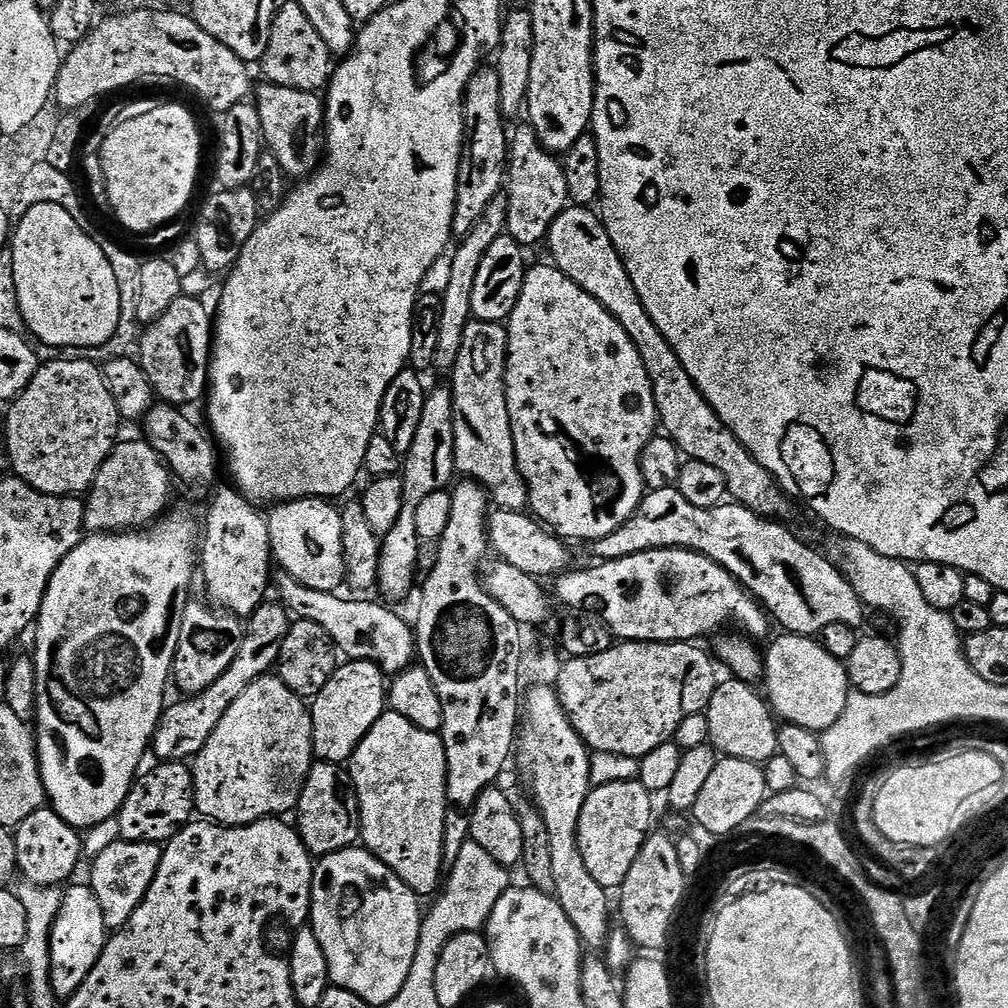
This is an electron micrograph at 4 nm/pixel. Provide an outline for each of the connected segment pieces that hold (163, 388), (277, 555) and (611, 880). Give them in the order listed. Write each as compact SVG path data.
M181 294L177 300L170 302L170 310L141 331L138 359L153 393L163 403L185 406L205 399L208 369L212 363L213 335L214 316L210 308L188 294Z
M307 496L301 500L283 501L266 516L273 561L279 571L290 574L290 578L310 590L336 592L346 584L348 571L342 550L341 509L332 504L335 503L328 498Z
M640 780L598 784L588 793L578 820L578 844L586 870L594 877L598 886L609 890L619 889L634 866L634 858L647 842L652 825L653 793L648 792Z

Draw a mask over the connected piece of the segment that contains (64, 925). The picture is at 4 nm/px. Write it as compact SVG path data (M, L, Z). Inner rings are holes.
M87 883L75 884L68 886L73 888L63 889L60 913L50 934L50 978L52 988L60 998L72 996L82 982L86 982L110 935L102 918L102 906L98 906L98 898L94 898L94 890Z

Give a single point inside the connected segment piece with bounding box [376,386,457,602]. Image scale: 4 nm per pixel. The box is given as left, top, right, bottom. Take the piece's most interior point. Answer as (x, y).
(428, 467)

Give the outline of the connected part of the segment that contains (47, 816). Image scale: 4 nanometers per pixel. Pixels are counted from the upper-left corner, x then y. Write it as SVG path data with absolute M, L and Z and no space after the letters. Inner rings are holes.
M43 806L30 814L14 829L17 844L17 866L19 875L27 883L43 888L55 888L71 881L76 867L82 859L82 836L69 826L50 806ZM69 879L69 880L68 880ZM63 880L68 880L64 881Z

